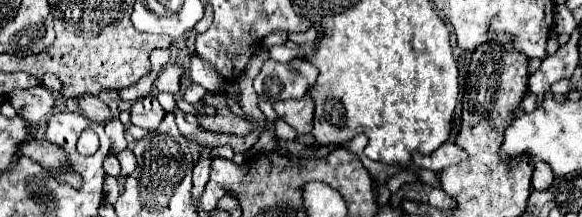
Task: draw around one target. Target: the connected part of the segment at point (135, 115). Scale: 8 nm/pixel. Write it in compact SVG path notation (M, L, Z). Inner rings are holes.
M144 96L144 98L136 100L130 108L130 122L134 126L140 126L150 132L158 128L158 124L162 122L164 116L166 116L166 112L160 106L160 102L156 100L156 96Z

